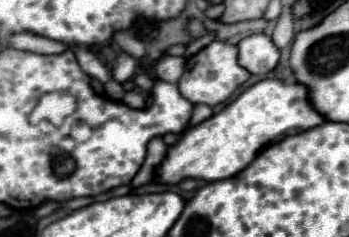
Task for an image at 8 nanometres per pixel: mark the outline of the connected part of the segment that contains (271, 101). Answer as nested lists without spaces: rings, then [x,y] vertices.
[[[260,80],[254,86],[246,88],[236,100],[226,104],[218,114],[214,114],[208,120],[184,130],[178,136],[176,144],[168,148],[164,160],[154,168],[154,178],[156,178],[156,182],[162,182],[162,184],[178,184],[186,178],[196,178],[196,180],[206,180],[206,182],[232,178],[234,174],[244,170],[266,146],[282,142],[284,138],[300,134],[304,130],[310,130],[322,122],[324,122],[322,116],[310,106],[310,102],[306,98],[304,86],[284,84],[280,80]]]

